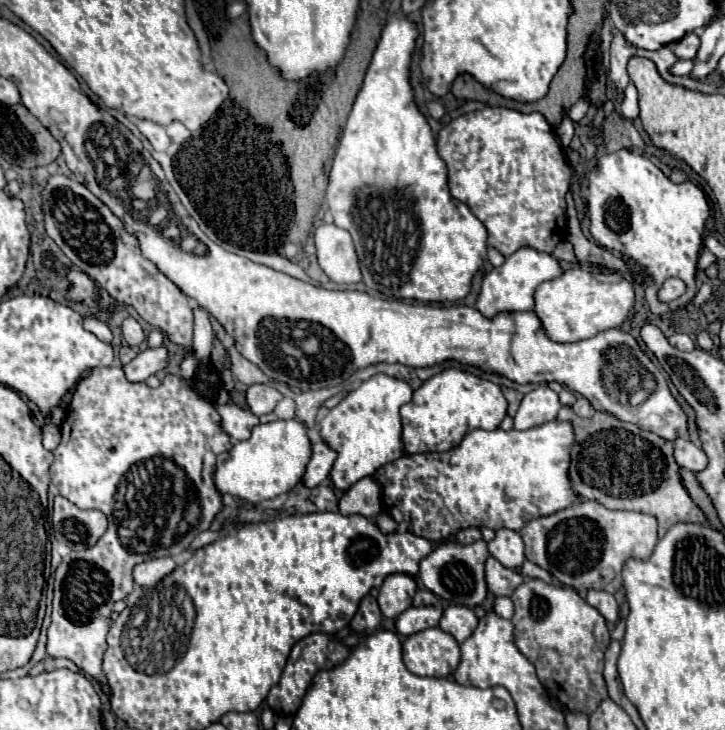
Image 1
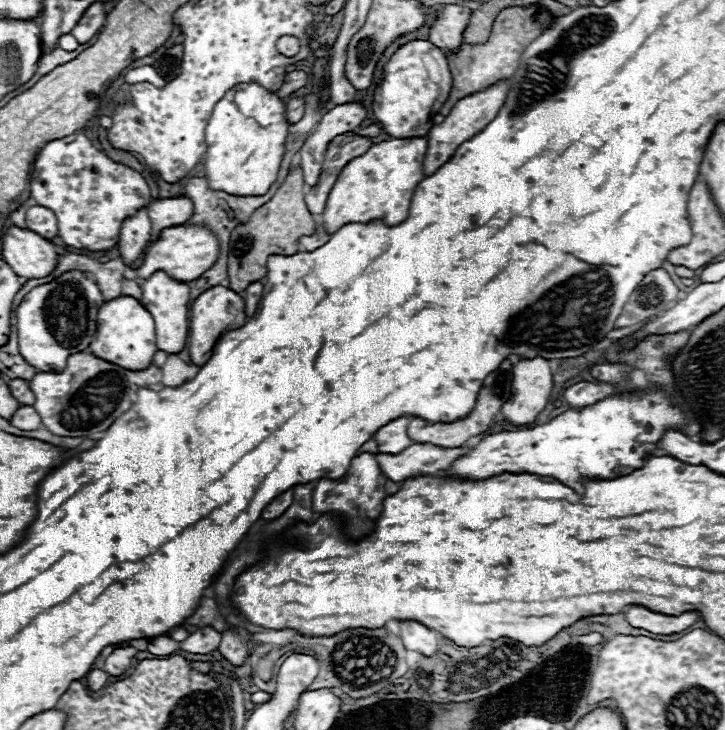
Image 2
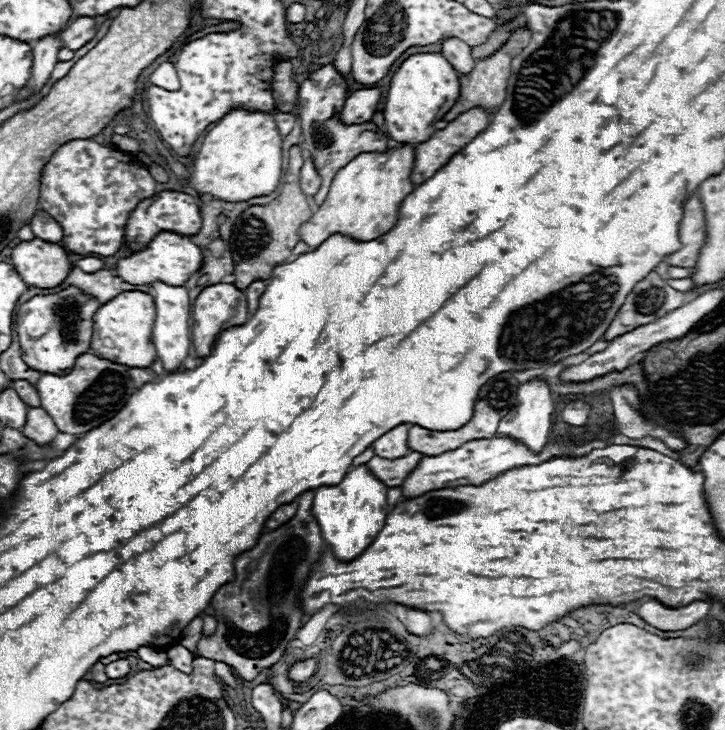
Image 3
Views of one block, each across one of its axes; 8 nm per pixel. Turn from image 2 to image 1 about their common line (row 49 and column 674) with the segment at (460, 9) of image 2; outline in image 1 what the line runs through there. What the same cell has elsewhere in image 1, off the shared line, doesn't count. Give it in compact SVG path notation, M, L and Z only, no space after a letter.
M676 438L674 440L674 458L676 458L678 466L682 466L686 470L692 470L692 472L698 472L698 470L706 468L706 462L708 462L706 454L686 438Z

